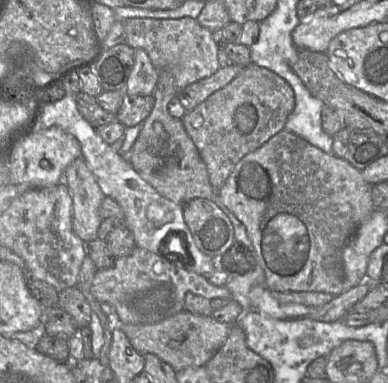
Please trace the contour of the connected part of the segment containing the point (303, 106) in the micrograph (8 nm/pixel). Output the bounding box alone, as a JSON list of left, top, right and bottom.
[270,55,333,154]

